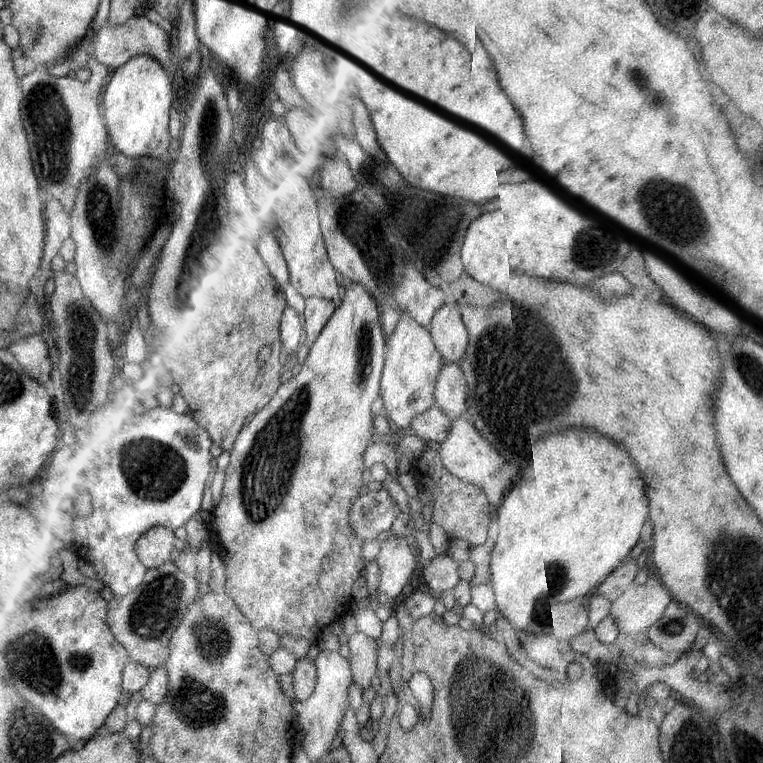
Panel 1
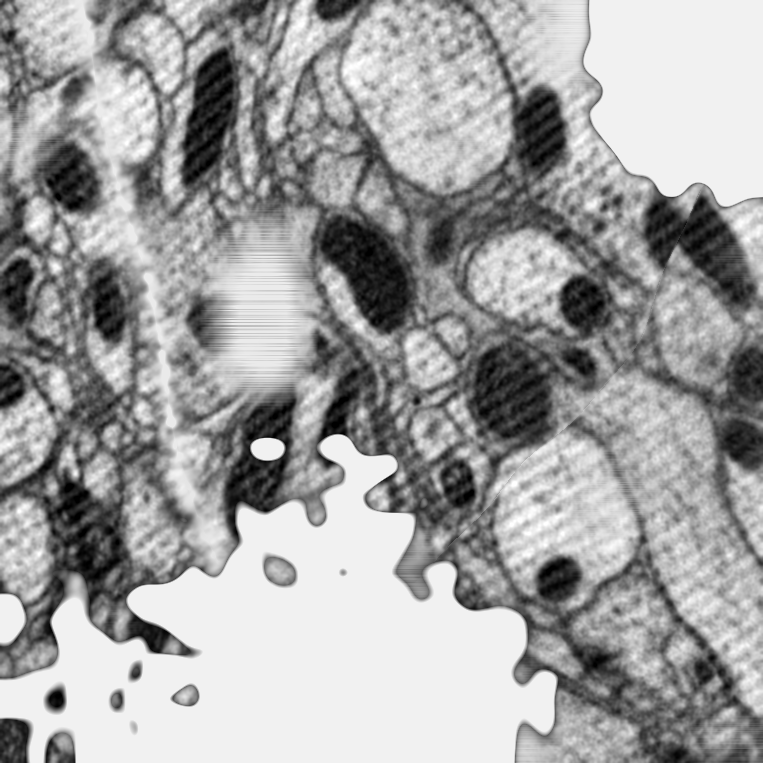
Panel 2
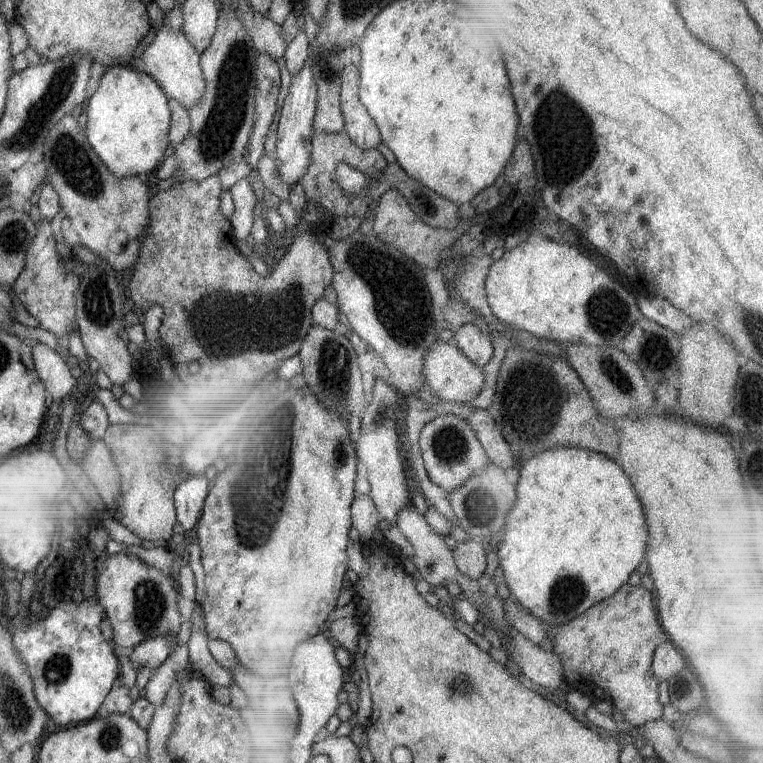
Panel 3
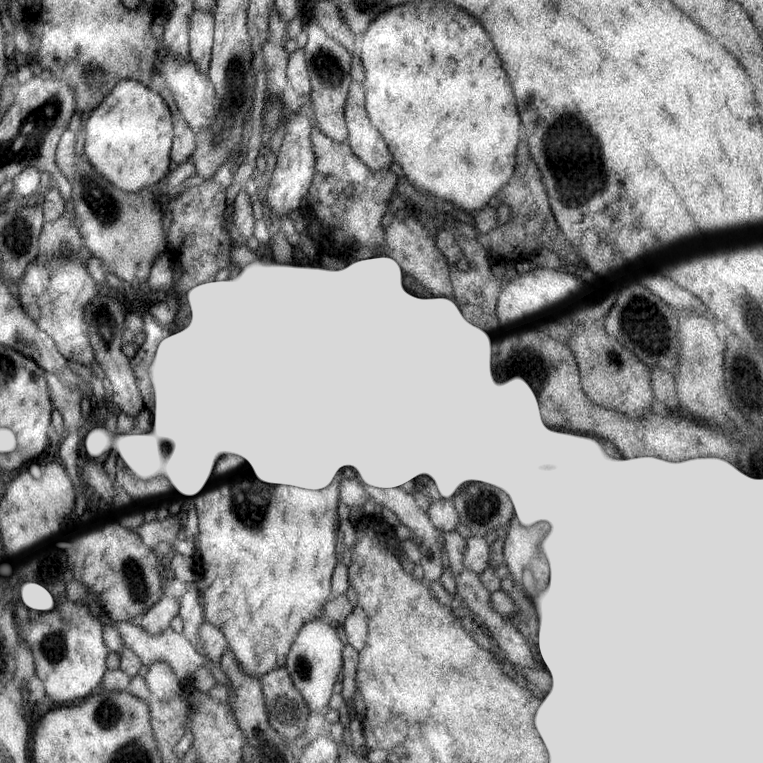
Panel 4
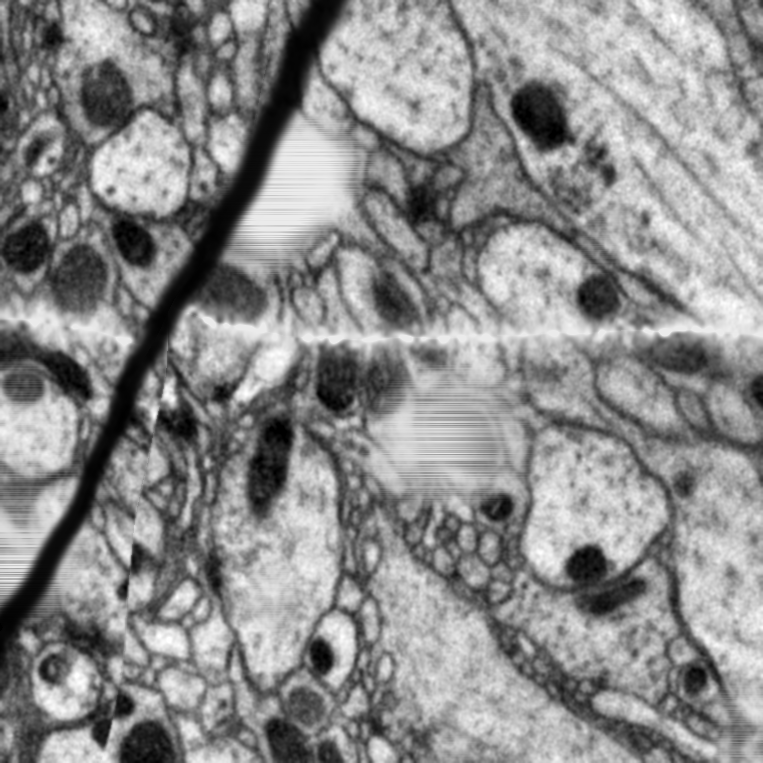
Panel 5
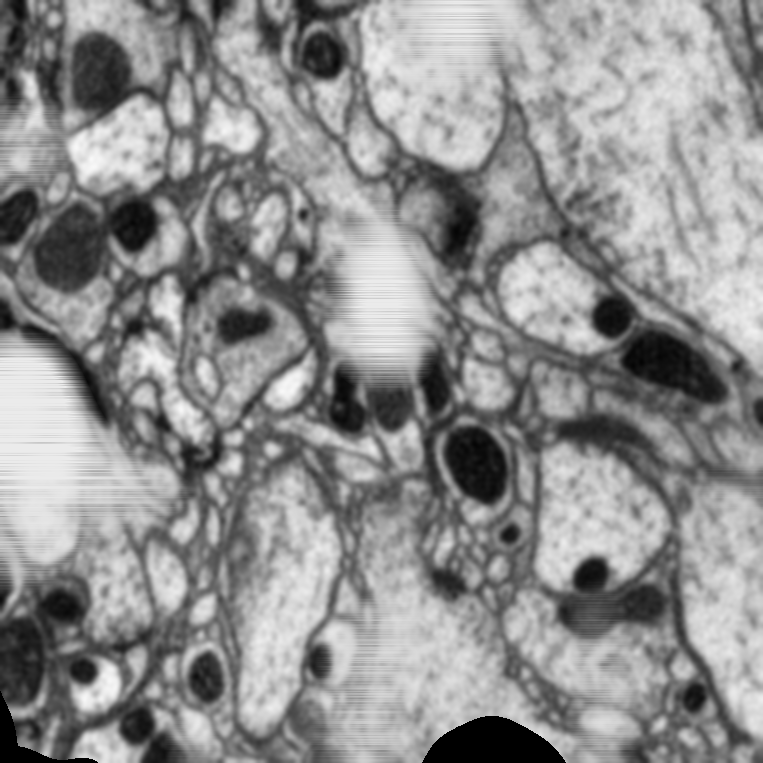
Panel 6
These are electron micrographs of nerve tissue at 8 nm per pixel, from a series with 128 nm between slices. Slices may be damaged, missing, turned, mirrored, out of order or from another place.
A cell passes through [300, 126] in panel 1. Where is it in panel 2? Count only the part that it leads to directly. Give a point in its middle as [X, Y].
[307, 112]

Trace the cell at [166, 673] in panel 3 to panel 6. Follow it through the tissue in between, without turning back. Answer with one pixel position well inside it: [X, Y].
[197, 728]

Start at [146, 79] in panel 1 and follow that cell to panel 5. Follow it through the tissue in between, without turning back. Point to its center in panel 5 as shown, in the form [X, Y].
[141, 172]

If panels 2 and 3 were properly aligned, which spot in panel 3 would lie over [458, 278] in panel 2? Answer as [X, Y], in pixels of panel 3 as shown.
[475, 286]

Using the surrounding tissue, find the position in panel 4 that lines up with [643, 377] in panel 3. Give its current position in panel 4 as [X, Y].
[632, 351]

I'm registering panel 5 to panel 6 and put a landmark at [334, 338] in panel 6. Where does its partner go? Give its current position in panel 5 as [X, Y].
[309, 316]

